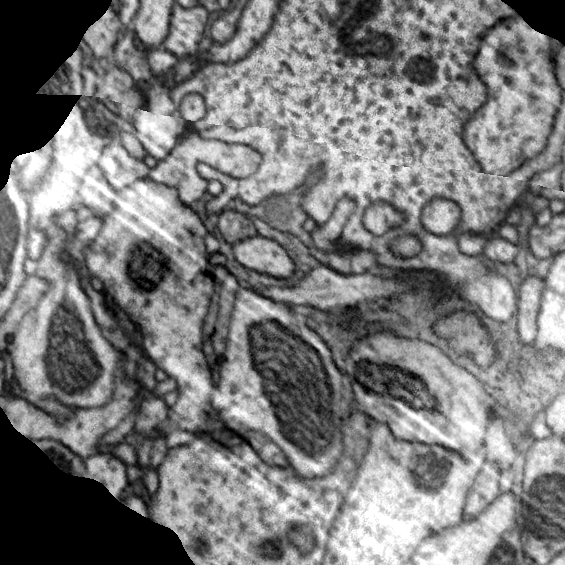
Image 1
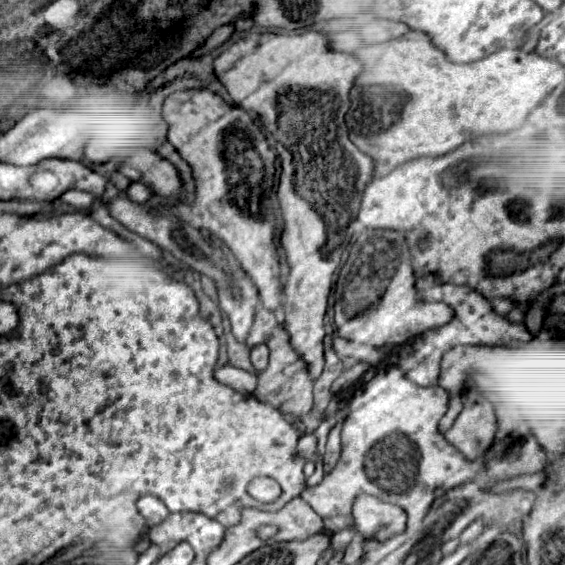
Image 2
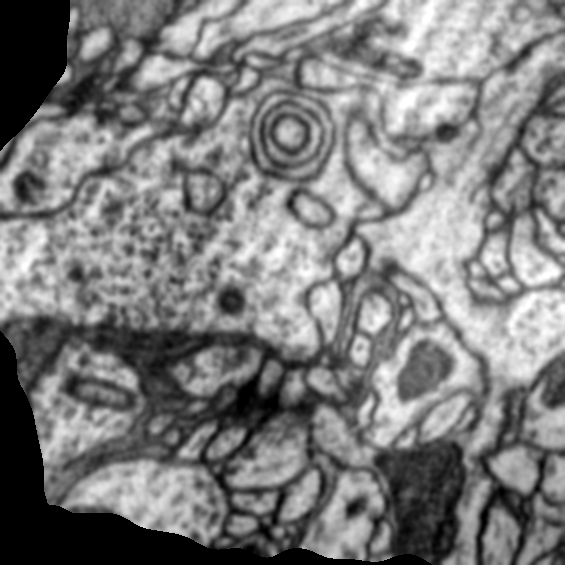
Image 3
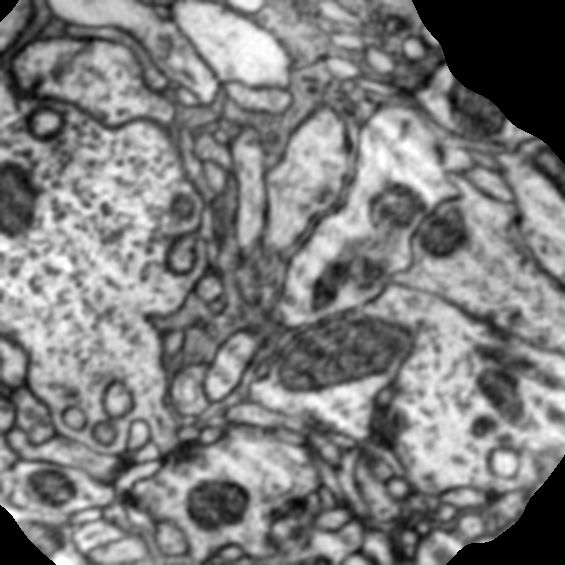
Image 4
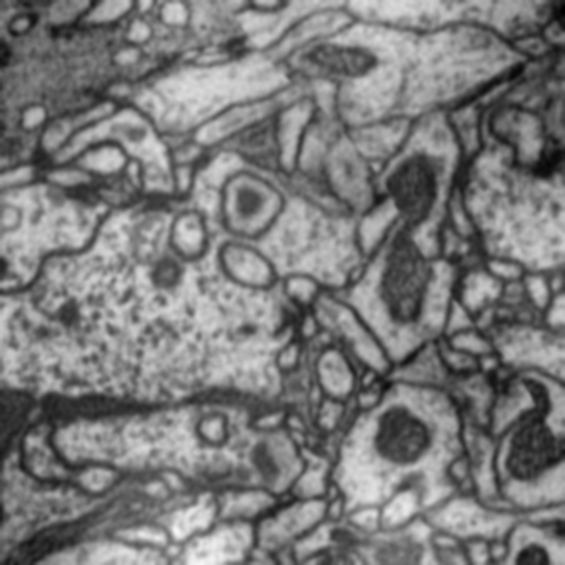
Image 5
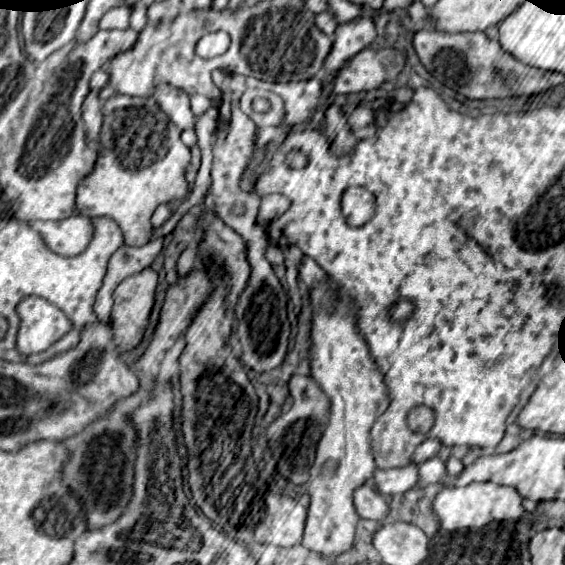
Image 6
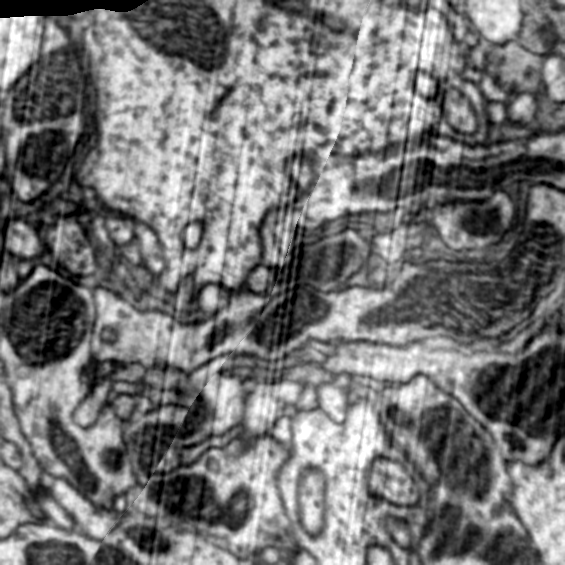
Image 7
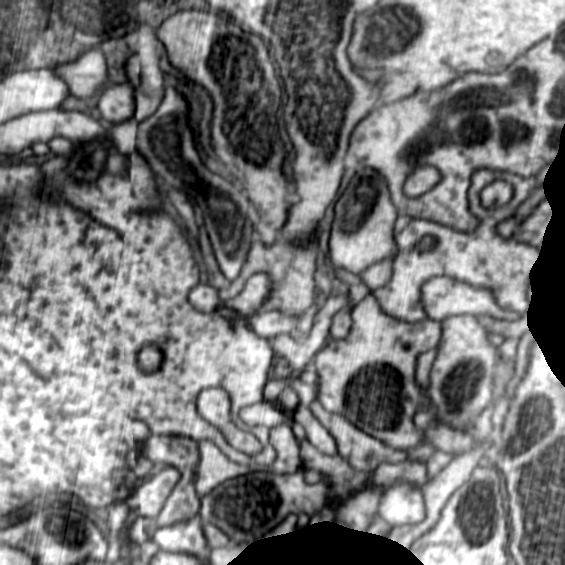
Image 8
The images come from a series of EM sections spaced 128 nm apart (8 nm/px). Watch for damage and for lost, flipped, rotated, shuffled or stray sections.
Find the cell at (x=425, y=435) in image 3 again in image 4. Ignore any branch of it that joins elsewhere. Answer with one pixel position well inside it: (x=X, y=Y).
(x=133, y=548)

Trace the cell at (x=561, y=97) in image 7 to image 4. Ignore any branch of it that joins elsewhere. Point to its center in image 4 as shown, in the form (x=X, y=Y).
(x=259, y=100)

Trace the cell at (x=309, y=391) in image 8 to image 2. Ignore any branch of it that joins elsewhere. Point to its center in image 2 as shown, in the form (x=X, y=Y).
(x=308, y=444)

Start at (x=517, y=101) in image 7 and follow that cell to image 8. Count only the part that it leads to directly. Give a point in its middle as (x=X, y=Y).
(x=117, y=104)

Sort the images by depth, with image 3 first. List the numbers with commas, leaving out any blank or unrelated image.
3, 5, 1, 4, 2, 8, 6, 7

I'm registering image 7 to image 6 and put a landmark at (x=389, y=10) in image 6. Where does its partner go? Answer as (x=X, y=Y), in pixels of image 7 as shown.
(x=3, y=221)

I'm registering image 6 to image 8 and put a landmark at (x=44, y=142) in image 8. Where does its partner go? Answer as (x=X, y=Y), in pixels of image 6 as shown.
(x=434, y=462)

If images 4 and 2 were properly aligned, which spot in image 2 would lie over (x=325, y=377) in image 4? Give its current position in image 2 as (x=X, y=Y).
(x=378, y=293)

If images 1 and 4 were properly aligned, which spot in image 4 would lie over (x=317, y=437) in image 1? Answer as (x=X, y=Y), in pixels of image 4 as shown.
(x=397, y=333)

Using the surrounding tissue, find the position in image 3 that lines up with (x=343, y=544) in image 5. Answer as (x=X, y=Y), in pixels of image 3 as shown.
(x=375, y=474)

